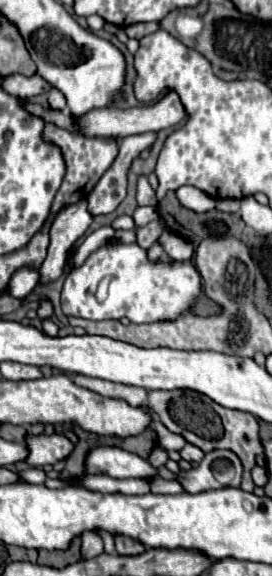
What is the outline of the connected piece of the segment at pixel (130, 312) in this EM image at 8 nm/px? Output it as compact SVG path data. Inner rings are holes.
M109 242L97 248L79 268L73 268L65 278L61 292L61 310L65 316L79 316L87 320L121 320L129 318L133 324L173 322L181 314L189 314L191 306L203 292L201 276L191 260L185 262L151 262L147 250L137 242L121 244ZM111 276L107 300L97 302L95 290L99 282Z

